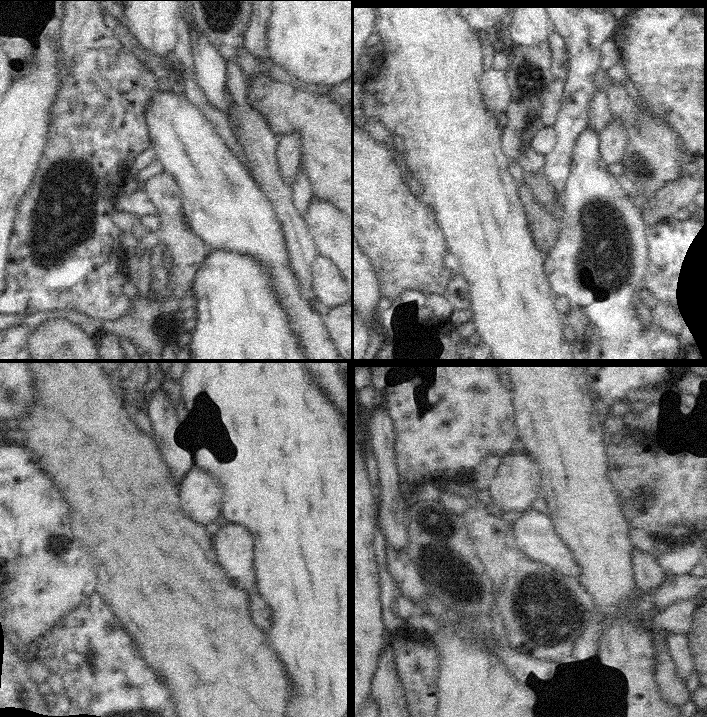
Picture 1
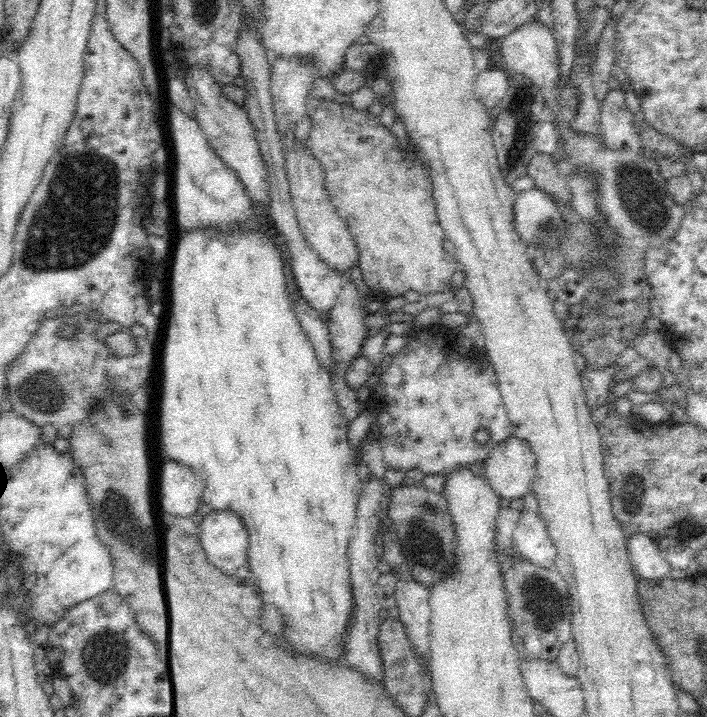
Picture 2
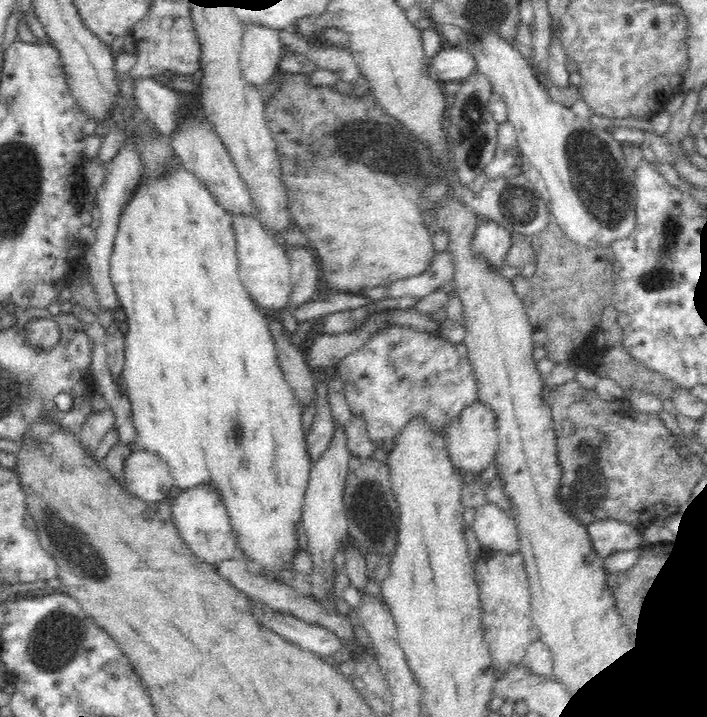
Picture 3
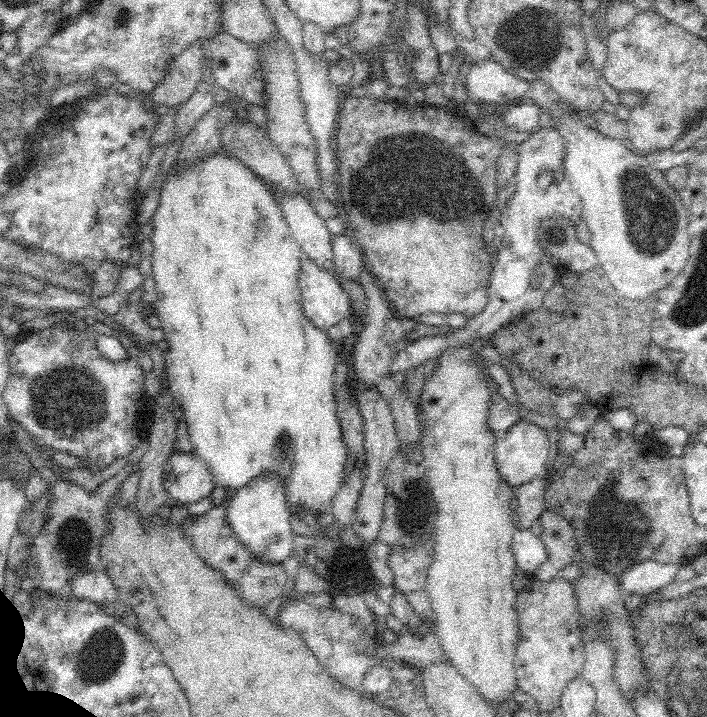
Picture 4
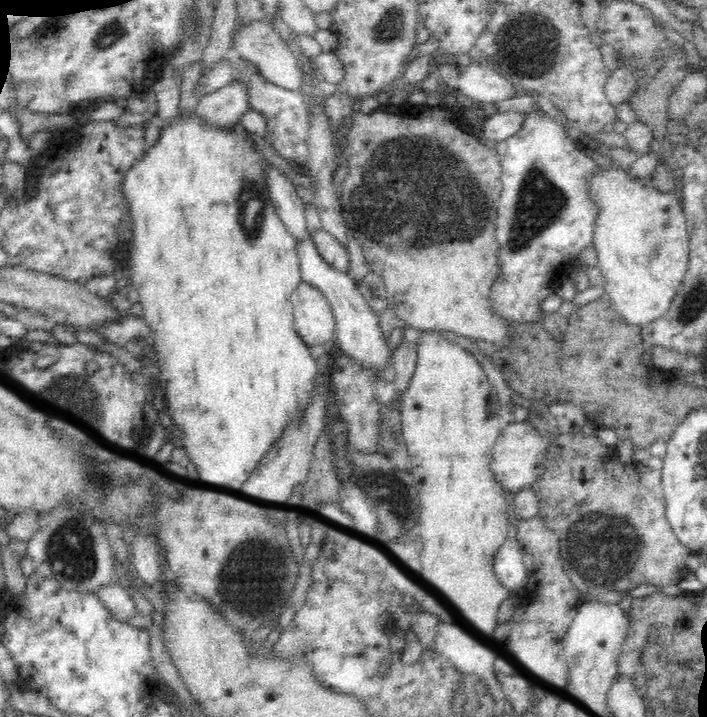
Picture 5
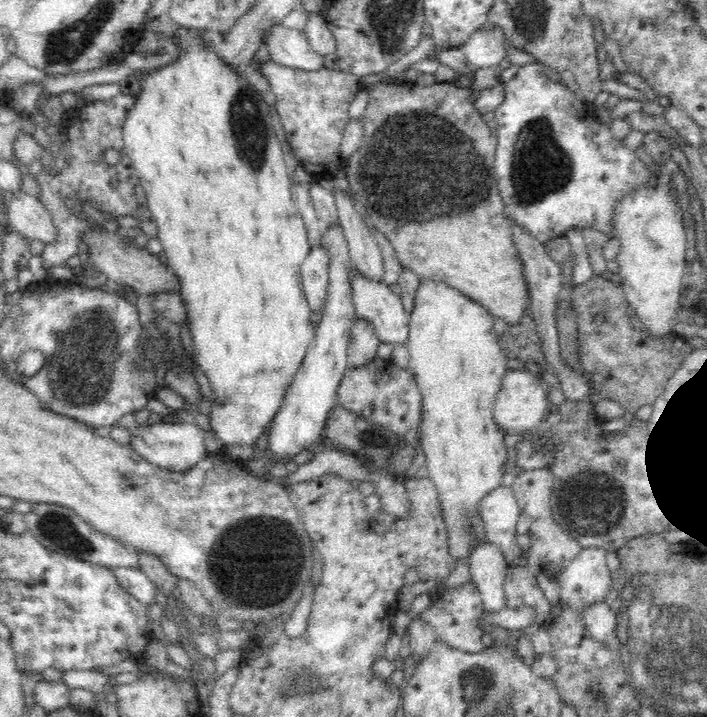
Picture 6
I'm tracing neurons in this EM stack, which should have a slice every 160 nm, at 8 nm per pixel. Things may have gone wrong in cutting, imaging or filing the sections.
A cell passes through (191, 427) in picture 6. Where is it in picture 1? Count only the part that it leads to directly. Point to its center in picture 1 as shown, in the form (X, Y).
(201, 496)

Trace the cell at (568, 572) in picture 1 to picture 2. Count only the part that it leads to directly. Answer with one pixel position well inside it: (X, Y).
(531, 536)

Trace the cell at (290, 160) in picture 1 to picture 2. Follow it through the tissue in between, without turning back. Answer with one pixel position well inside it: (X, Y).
(293, 78)

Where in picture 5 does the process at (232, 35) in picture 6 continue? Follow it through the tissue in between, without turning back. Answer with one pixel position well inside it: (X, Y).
(226, 108)

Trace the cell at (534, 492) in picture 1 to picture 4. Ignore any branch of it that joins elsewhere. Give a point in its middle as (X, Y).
(522, 454)

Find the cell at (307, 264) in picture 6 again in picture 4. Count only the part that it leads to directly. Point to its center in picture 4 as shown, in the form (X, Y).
(325, 302)

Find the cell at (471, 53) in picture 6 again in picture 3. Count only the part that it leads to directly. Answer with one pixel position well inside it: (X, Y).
(453, 64)

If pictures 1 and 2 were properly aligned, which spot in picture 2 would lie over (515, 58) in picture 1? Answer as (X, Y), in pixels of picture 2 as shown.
(512, 57)

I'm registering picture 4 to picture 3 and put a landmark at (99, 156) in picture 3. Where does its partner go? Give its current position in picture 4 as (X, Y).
(153, 174)

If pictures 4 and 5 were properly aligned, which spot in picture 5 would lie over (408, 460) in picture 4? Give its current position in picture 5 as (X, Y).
(402, 471)

